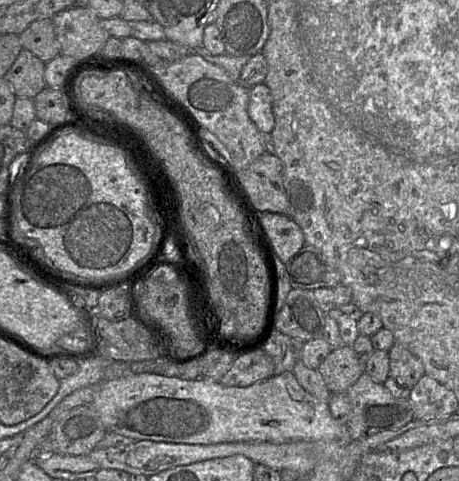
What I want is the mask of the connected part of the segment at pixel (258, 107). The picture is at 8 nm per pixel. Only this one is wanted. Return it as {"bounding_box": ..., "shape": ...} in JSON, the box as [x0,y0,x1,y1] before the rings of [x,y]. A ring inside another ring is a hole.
{"bounding_box":[248,83,275,135],"shape":[[[264,83],[250,89],[248,115],[261,133],[270,135],[275,119],[272,111],[272,95]]]}

